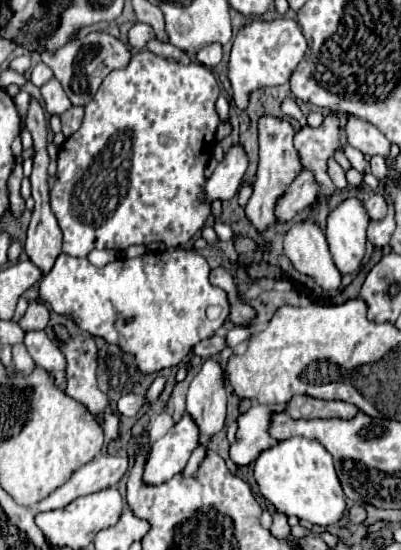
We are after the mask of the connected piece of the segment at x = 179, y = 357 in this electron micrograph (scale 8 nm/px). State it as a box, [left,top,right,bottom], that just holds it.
[39,248,229,374]

